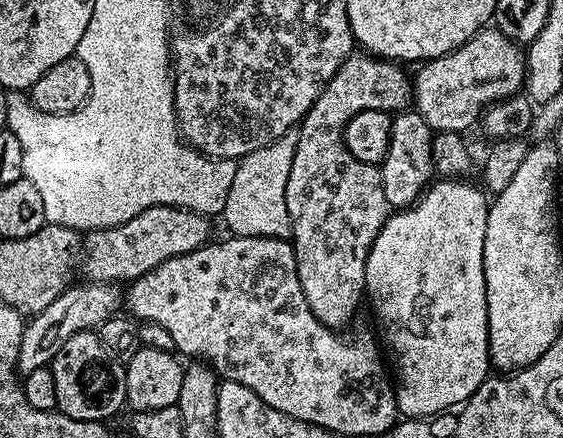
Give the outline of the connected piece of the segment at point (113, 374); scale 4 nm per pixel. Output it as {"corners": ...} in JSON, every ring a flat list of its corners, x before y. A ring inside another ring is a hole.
{"corners":[[85,331,76,333,57,351,54,360,49,363,52,379,56,379,57,412,77,421,109,422,109,417,114,417,123,408,127,408,126,400,126,366,119,358,110,354,108,347,100,343,97,332]]}

